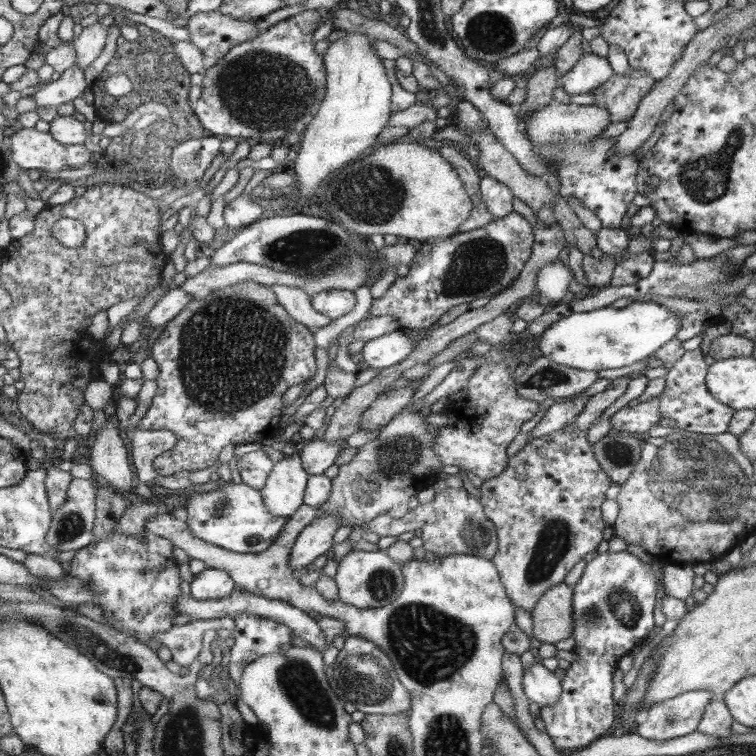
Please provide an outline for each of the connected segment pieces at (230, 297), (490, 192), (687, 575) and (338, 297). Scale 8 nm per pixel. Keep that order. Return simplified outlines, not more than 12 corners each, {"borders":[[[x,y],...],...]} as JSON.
{"borders":[[[268,286],[194,298],[152,346],[170,477],[276,438],[316,374]],[[486,175],[479,193],[496,218],[514,212],[513,190]],[[693,564],[662,565],[665,593],[685,601],[695,590]],[[328,289],[310,297],[333,321],[356,304],[354,291]]]}

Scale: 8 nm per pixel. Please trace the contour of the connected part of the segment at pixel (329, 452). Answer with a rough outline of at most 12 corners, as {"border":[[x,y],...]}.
{"border":[[310,440],[301,454],[310,476],[335,464],[346,440]]}

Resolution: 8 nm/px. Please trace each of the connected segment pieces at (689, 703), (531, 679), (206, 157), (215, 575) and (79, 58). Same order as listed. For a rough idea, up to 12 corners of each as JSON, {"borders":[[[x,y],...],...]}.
{"borders":[[[694,690],[653,704],[636,732],[668,740],[697,730],[714,694]],[[537,657],[524,669],[523,690],[538,706],[556,704],[564,692],[560,673]],[[221,138],[180,142],[167,170],[180,185],[201,180]],[[208,568],[190,582],[197,600],[222,600],[238,588],[225,570]],[[84,27],[70,44],[85,71],[100,56],[108,27]]]}

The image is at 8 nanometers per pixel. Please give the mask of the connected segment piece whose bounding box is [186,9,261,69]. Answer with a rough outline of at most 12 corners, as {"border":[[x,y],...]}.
{"border":[[219,9],[188,17],[190,42],[214,66],[236,44],[258,36],[256,19]]}

